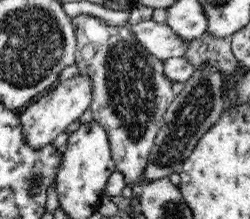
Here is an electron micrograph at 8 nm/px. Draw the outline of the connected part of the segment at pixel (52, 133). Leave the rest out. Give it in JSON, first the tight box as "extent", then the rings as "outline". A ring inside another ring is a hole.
{"extent":[17,74,93,148],"outline":[[[77,74],[62,83],[59,83],[52,91],[42,94],[24,107],[21,114],[17,114],[24,134],[24,142],[31,148],[43,148],[52,144],[54,140],[67,130],[67,126],[79,117],[90,107],[92,101],[93,85],[88,74],[83,76]]]}

